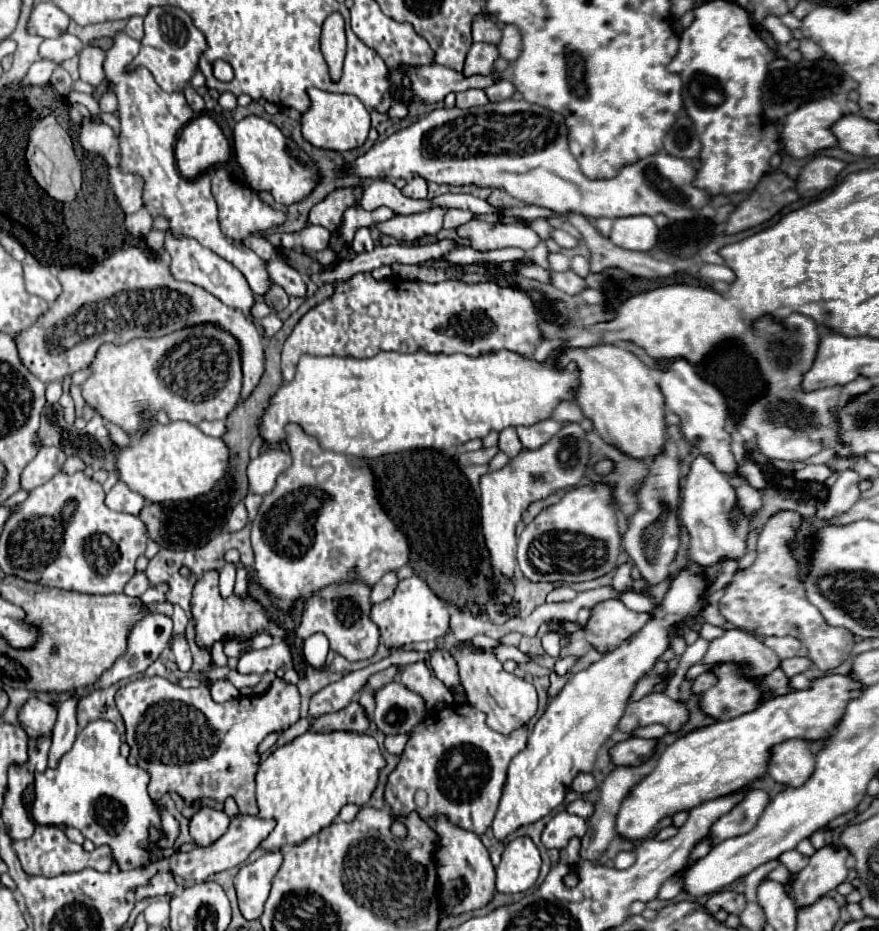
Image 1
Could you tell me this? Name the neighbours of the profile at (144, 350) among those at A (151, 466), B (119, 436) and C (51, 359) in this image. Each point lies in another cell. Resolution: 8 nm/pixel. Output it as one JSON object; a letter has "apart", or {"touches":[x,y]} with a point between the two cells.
{"A":{"touches":[186,422]},"B":{"touches":[120,428]},"C":{"touches":[178,331]}}

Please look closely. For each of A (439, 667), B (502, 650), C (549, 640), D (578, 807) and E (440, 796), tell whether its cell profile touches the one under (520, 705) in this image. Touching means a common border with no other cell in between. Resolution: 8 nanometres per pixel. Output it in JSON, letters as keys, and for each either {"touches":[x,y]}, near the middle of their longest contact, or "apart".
{"A":{"touches":[456,664]},"B":{"touches":[491,653]},"C":"apart","D":"apart","E":{"touches":[488,725]}}

